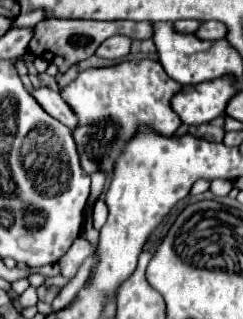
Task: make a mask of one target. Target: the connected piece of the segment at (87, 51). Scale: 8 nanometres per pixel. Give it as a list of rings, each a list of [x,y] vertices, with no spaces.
[[[49,17],[35,25],[33,37],[29,41],[29,53],[33,57],[49,59],[51,63],[59,67],[61,73],[65,73],[71,65],[91,57],[97,51],[97,47],[113,35],[129,35],[131,39],[151,39],[153,29],[151,29],[151,23],[137,23],[137,21],[95,21],[95,19]]]

